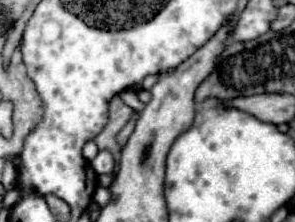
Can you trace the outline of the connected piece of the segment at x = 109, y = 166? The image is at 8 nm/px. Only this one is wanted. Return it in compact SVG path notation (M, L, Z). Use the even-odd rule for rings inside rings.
M99 150L99 154L95 156L95 159L90 163L93 165L97 174L107 174L113 170L115 166L115 160L113 160L113 154L107 152L107 150Z

